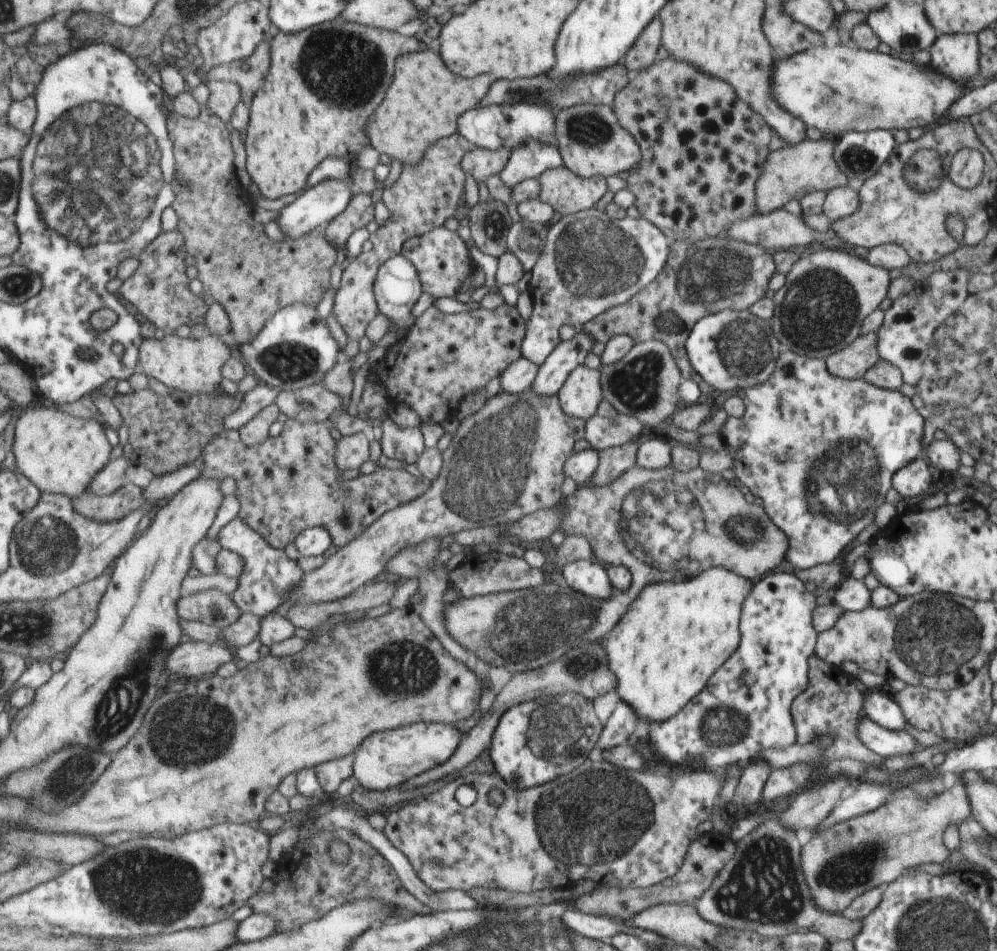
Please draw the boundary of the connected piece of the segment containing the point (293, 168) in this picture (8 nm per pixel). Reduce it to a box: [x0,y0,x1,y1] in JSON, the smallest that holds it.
[245,16,421,199]

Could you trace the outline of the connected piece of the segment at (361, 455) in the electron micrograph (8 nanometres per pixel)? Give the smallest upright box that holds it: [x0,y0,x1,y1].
[337,432,370,472]

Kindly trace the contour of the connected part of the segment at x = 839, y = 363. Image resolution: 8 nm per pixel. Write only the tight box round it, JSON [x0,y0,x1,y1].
[826,334,878,379]

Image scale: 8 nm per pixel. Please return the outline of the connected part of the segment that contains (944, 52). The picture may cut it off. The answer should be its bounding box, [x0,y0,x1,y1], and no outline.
[929,34,978,82]

